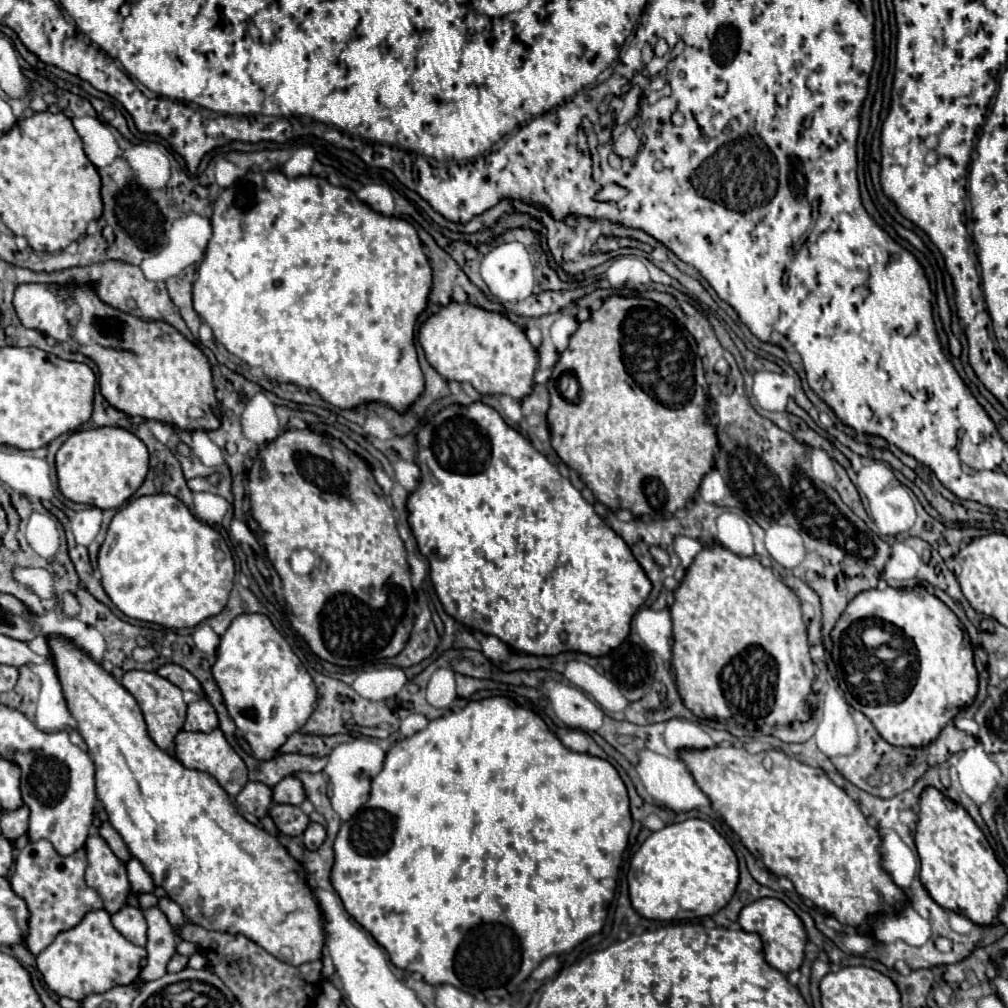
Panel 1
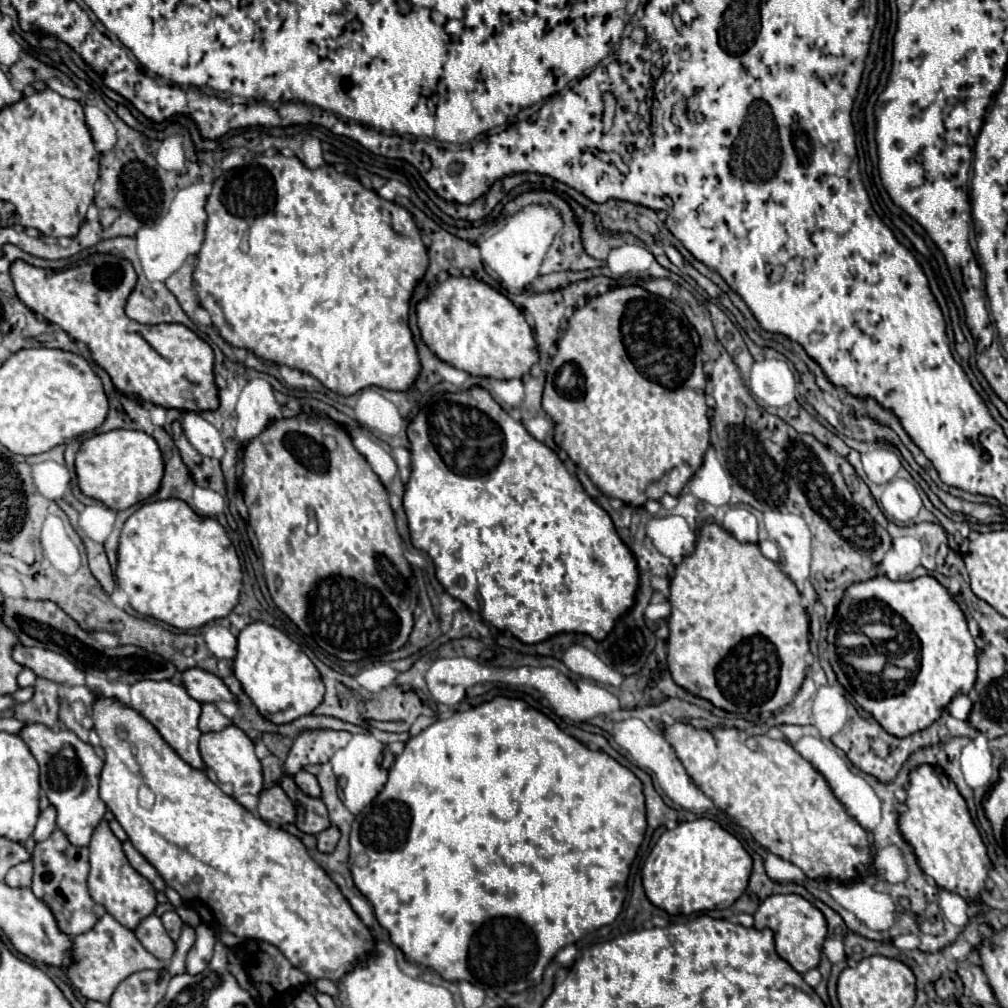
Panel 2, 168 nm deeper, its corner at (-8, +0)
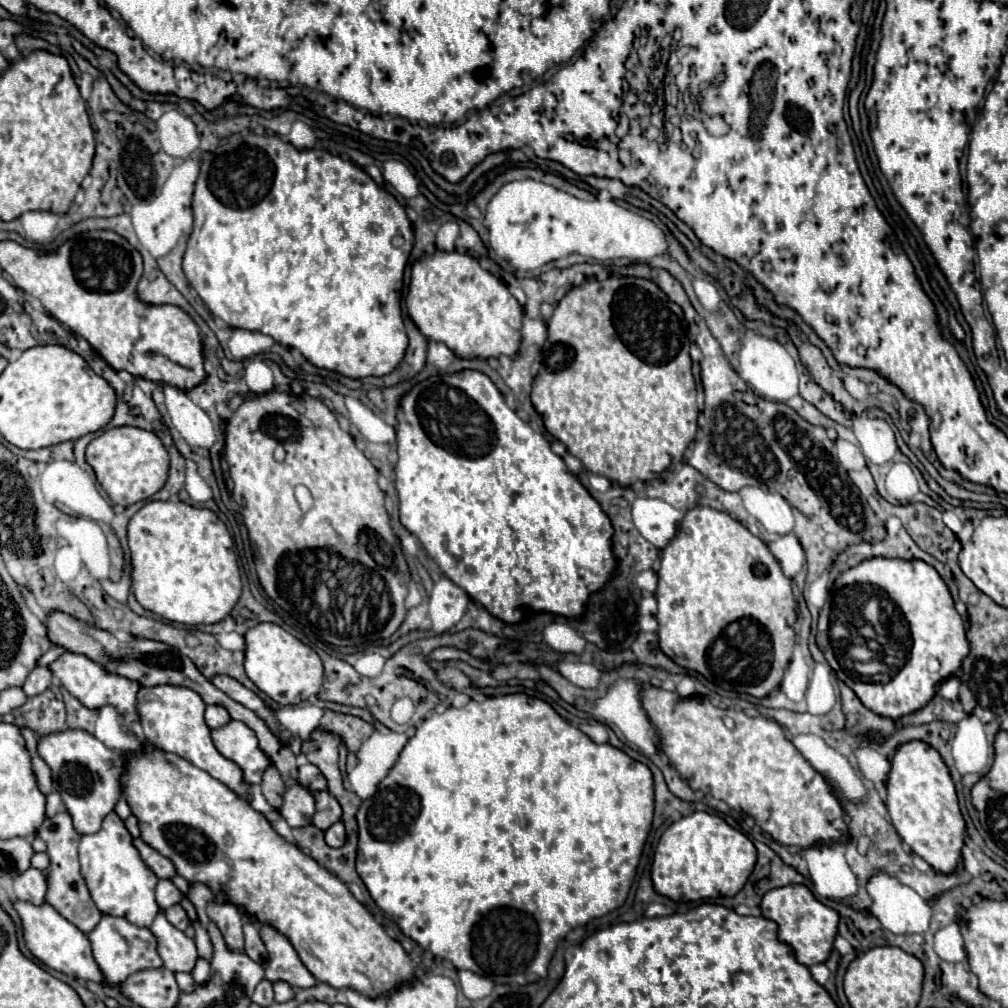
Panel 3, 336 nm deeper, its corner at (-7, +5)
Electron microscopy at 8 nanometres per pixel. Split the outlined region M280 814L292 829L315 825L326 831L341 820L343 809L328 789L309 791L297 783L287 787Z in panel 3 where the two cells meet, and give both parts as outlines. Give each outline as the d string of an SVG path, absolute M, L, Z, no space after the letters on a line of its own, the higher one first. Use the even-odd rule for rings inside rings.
M299 783L287 787L280 814L292 829L312 825L313 816L316 814L316 799L312 791Z
M328 789L312 791L312 793L316 799L316 814L313 816L312 825L326 831L341 820L343 809Z

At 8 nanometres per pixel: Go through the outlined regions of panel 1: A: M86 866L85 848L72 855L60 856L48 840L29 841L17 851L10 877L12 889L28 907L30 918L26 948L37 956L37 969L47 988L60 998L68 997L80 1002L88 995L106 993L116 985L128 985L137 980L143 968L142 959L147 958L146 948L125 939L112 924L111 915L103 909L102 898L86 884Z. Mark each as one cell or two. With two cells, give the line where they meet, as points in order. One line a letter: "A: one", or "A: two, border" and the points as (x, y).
A: two, border (102, 908), (90, 910), (79, 923), (60, 932), (37, 956)

